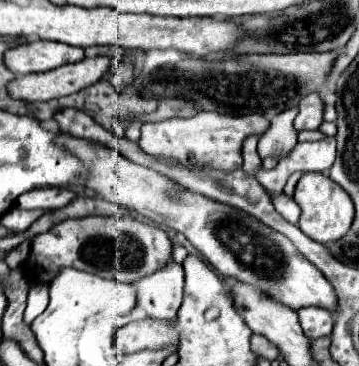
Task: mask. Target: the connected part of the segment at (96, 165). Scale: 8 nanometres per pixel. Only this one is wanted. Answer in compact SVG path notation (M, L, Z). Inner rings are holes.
M59 133L55 137L55 145L63 145L67 151L75 153L75 157L79 157L79 161L87 167L87 175L83 181L87 189L95 191L107 201L113 201L147 217L155 225L165 225L177 233L183 233L187 241L221 275L231 275L237 281L255 285L275 301L281 301L295 311L315 305L329 309L335 315L335 291L331 283L323 277L323 273L315 269L315 265L311 265L295 249L295 245L287 241L287 237L269 229L255 217L231 205L207 199L199 193L179 189L179 185L169 181L165 175L131 163L107 145L69 137L67 133Z

